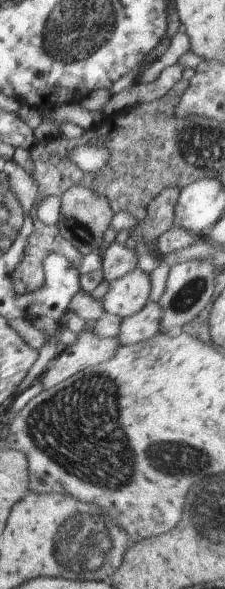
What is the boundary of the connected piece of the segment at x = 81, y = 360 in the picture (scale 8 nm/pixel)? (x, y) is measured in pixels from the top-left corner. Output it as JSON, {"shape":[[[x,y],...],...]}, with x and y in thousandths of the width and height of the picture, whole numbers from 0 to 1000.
{"shape":[[[356,564],[342,570],[333,586],[271,589],[271,603],[253,615],[236,615],[236,625],[187,635],[178,643],[191,643],[196,662],[316,642],[387,623],[480,613],[547,587],[520,572],[458,574],[400,564]]]}

